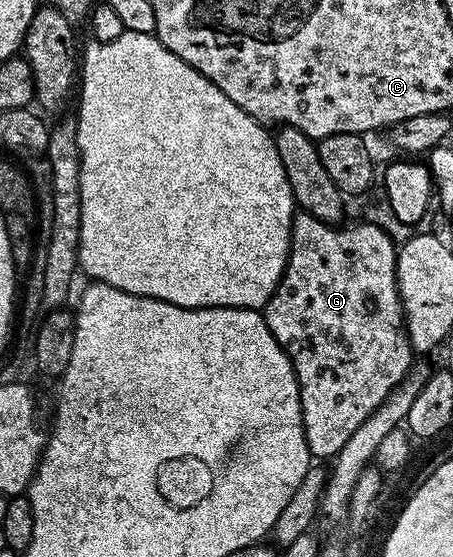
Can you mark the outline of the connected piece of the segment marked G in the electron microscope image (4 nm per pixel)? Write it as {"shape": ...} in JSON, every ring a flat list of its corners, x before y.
{"shape":[[305,212,295,213,290,233,290,255,286,261,282,278,274,290,274,295,266,301,264,307,268,328,272,332,272,336,276,336,276,340,284,348,286,355,289,356,290,363,294,365,294,371,298,377,304,436,310,449,310,457,314,460,335,458,340,452,340,448,344,448,348,436,352,436,352,432,356,432,356,428,360,428,360,424,364,424,364,420,368,420,368,416,372,416,372,412,376,412,376,408,380,408,383,400,400,384,400,380,404,380,404,376,410,373,416,362,414,349,410,346,410,338,406,335,406,317,402,315,402,301,398,291,398,273,396,272,398,263,396,242,393,242,374,222,354,222,351,226,346,225,318,220,316,216]]}

